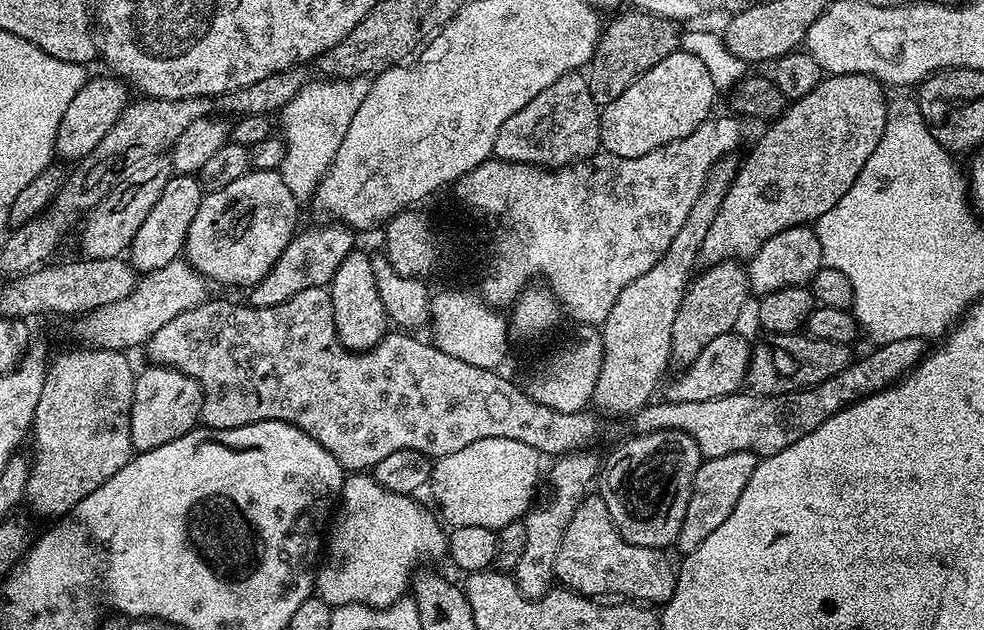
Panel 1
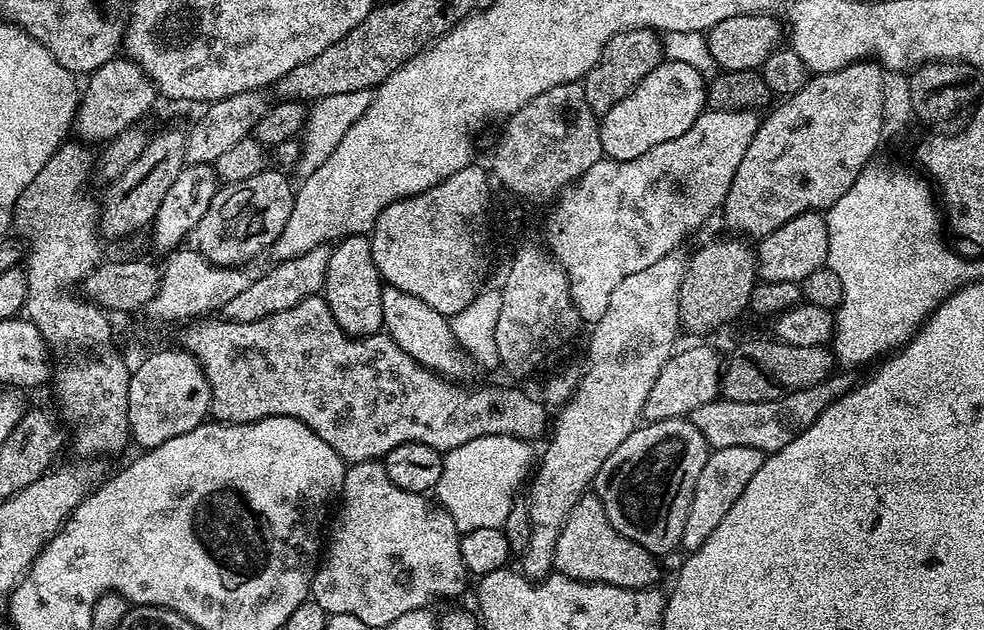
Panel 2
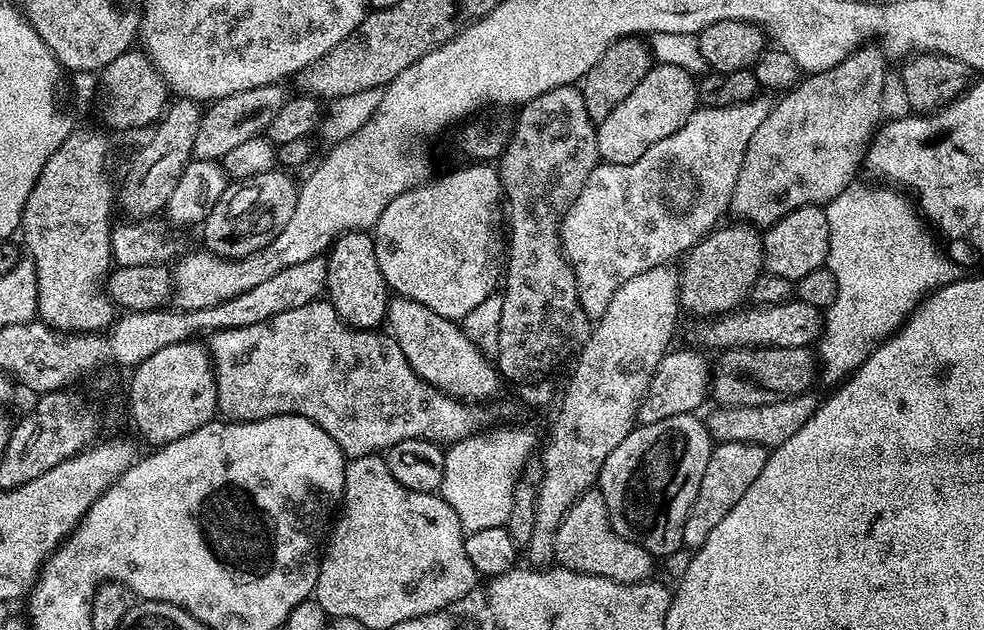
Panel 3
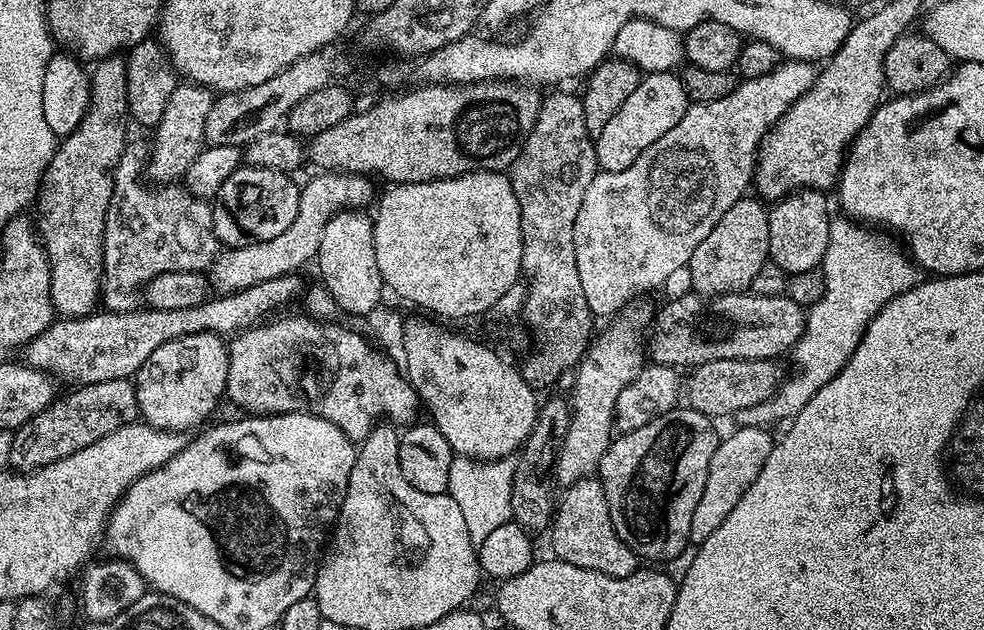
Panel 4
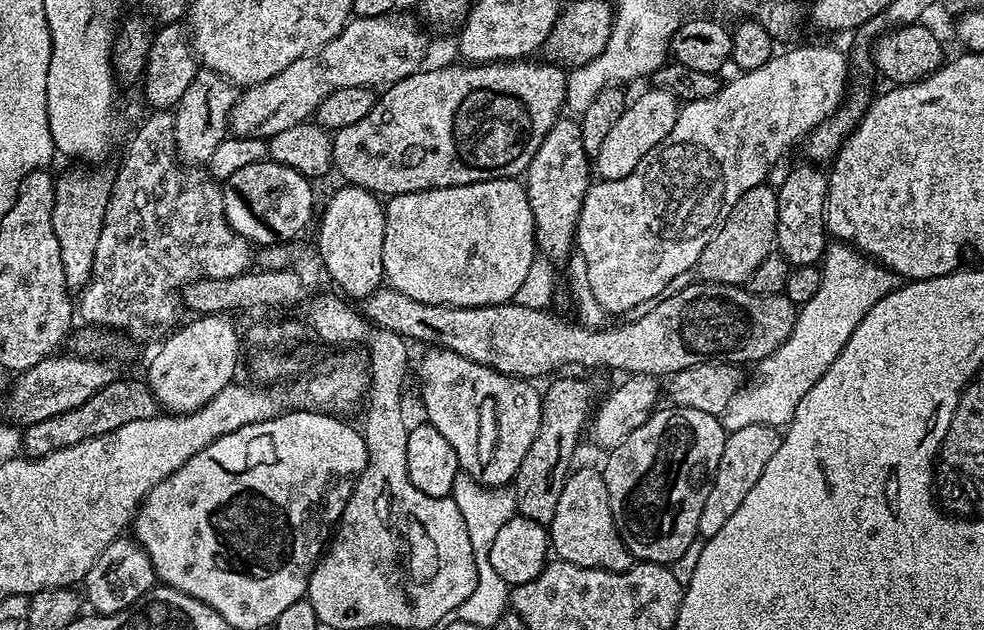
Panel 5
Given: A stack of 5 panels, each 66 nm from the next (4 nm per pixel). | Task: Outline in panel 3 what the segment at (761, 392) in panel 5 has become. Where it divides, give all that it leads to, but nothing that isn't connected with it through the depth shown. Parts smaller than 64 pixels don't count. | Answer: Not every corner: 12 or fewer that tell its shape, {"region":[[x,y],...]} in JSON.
{"region":[[848,188],[824,208],[838,294],[818,360],[855,372],[958,276],[913,201]]}

